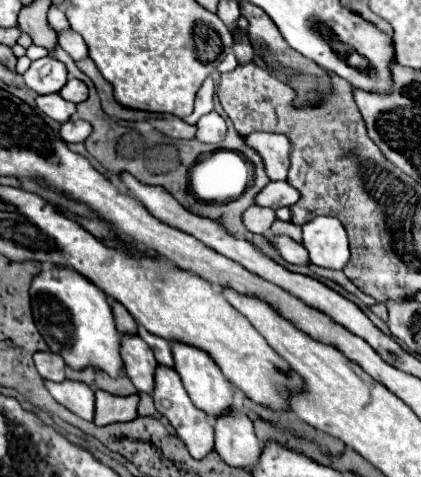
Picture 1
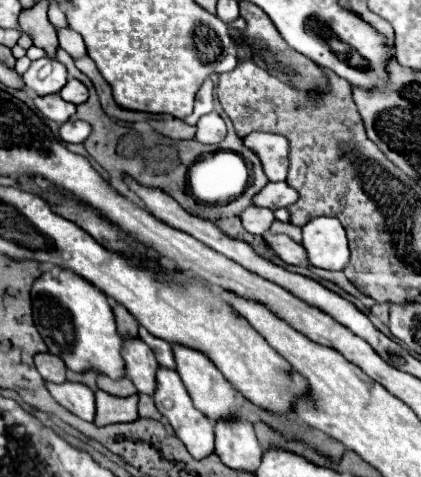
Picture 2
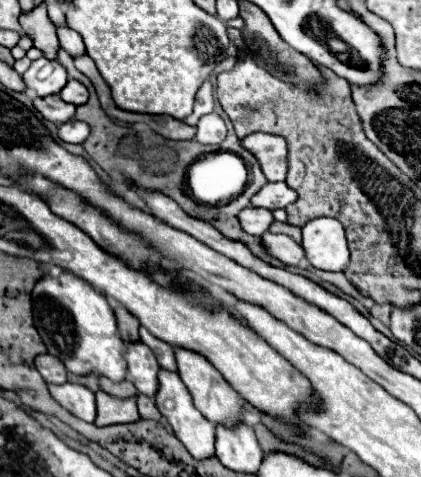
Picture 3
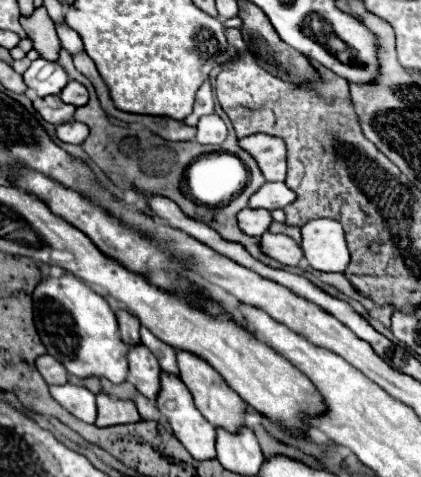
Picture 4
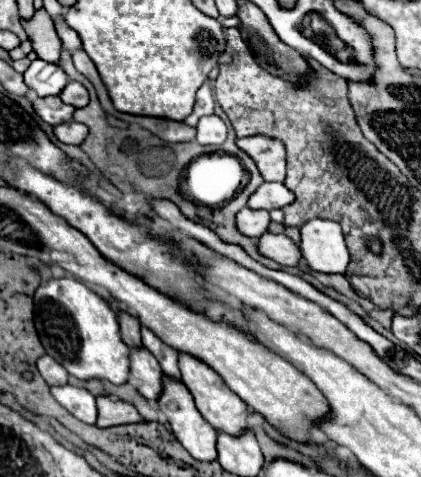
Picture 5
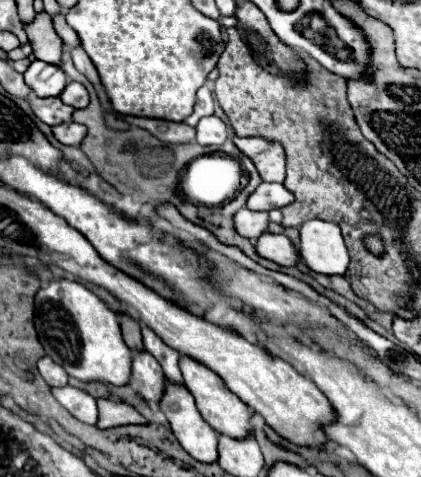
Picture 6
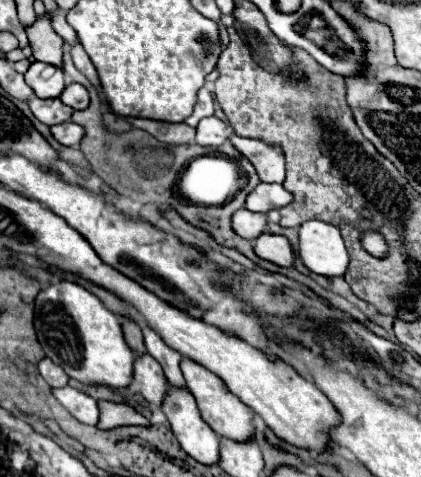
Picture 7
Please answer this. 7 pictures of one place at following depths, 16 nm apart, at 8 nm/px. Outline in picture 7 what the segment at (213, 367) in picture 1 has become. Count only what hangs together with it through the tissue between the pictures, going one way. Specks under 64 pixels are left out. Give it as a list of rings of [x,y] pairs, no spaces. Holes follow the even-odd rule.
[[[182,358],[180,368],[182,368],[184,380],[186,380],[186,388],[196,398],[196,404],[198,404],[202,418],[210,424],[210,428],[218,436],[228,436],[232,440],[246,440],[246,438],[254,436],[254,426],[250,424],[254,418],[254,412],[240,398],[236,398],[214,372],[210,372],[208,368],[204,368],[202,364],[198,364],[190,358]]]

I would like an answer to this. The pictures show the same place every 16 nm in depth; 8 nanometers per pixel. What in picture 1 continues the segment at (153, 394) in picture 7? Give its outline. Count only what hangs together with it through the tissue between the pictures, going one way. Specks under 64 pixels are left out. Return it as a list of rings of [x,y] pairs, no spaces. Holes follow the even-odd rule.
[[[120,334],[120,356],[124,362],[124,372],[140,392],[152,392],[156,358],[150,346],[138,334]]]

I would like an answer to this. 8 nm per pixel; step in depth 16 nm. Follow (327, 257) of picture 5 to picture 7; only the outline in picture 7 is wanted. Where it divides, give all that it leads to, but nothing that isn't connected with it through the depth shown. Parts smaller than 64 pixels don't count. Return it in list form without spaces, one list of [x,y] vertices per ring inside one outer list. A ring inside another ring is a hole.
[[[308,220],[298,232],[298,256],[310,272],[324,276],[342,276],[346,272],[350,258],[336,224]]]

